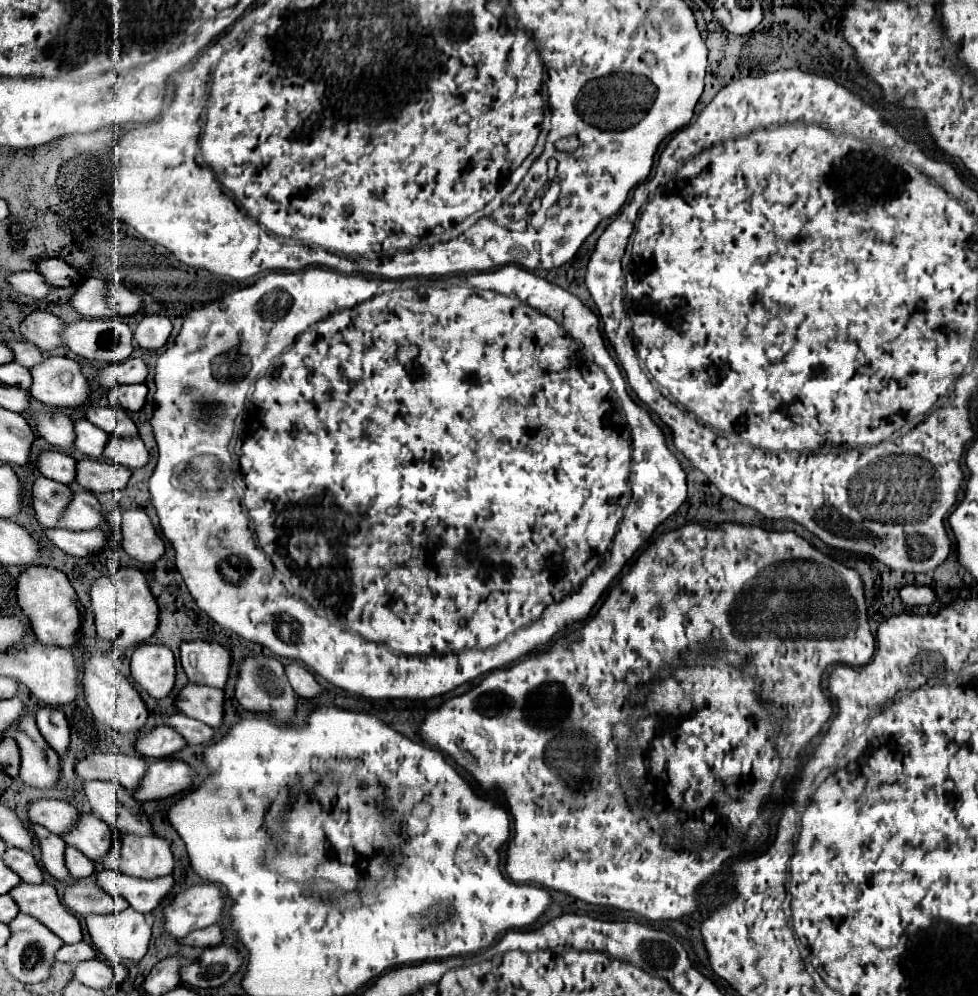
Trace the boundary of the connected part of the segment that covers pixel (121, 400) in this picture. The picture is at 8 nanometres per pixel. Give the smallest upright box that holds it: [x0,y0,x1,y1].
[109,385,145,411]

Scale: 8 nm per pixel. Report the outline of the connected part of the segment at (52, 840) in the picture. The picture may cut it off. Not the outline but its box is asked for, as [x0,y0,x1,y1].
[31,823,69,881]

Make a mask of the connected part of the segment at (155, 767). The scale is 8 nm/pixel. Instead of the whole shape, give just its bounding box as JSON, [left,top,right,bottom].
[133,759,193,803]

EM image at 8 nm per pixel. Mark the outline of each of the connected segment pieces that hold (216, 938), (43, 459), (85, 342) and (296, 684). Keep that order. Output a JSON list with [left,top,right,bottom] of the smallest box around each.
[[177,925,223,947],[37,451,75,485],[59,319,133,363],[285,663,321,699]]

